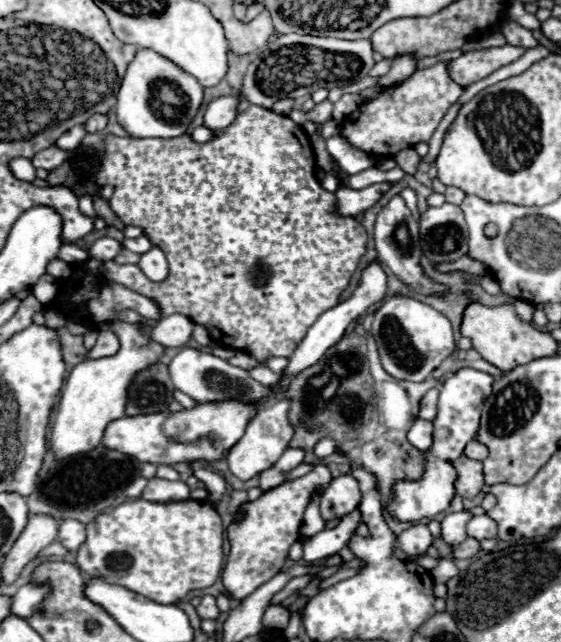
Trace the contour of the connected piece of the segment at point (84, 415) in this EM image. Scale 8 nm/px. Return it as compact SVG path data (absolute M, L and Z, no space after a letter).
M116 321L112 329L120 339L120 351L114 357L86 359L84 363L72 369L70 377L64 383L58 413L50 429L50 445L56 461L68 459L78 453L88 453L102 445L104 429L108 427L108 423L124 417L126 389L132 377L146 365L156 363L164 351L160 343L142 335L138 327L132 323Z

